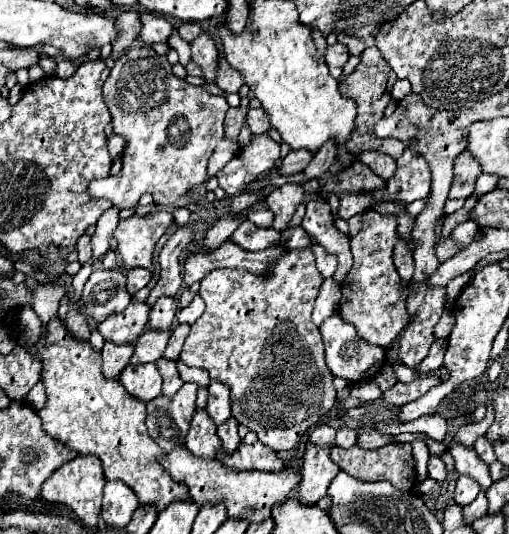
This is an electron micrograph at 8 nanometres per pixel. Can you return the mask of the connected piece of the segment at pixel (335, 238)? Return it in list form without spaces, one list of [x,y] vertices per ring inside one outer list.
[[[311,200],[307,202],[307,214],[301,224],[309,236],[325,248],[325,252],[333,254],[339,262],[333,280],[341,284],[351,268],[351,250],[349,250],[349,236],[339,232],[333,224],[333,216],[329,210],[329,204],[325,200]]]

